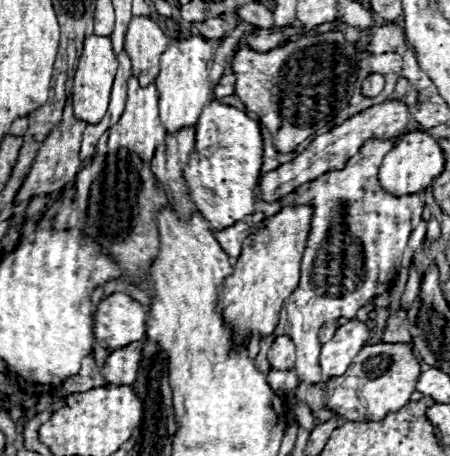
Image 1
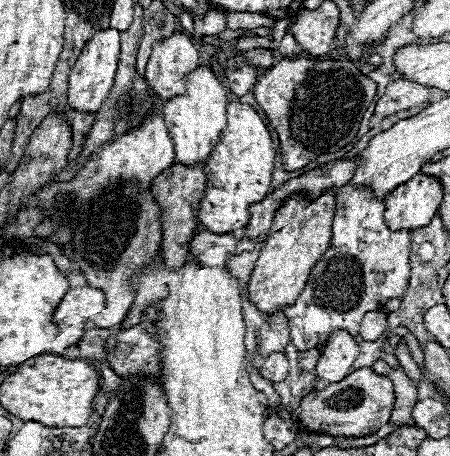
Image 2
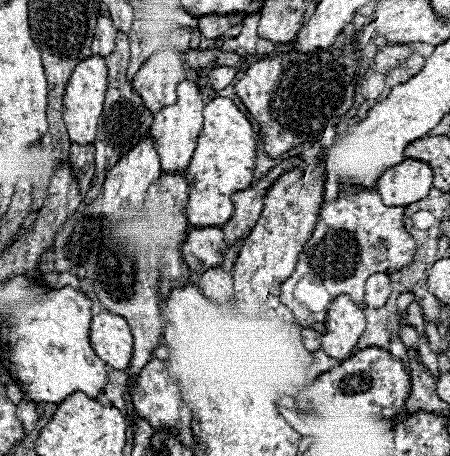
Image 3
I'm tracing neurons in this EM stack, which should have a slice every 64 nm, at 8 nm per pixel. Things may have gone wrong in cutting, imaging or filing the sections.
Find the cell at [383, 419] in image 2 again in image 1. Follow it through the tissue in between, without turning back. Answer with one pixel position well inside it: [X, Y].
[379, 383]

